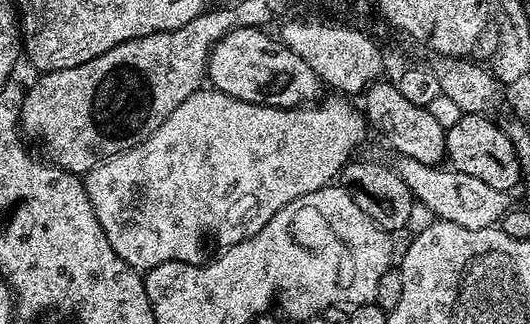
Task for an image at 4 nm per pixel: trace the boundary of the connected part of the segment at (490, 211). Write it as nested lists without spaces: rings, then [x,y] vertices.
[[[409,157],[399,163],[398,172],[406,187],[410,187],[413,198],[419,199],[431,209],[433,218],[467,229],[491,229],[499,226],[500,220],[510,208],[509,194],[505,190],[489,187],[482,183],[482,179],[474,179],[474,175],[458,173],[451,167],[418,163]]]

